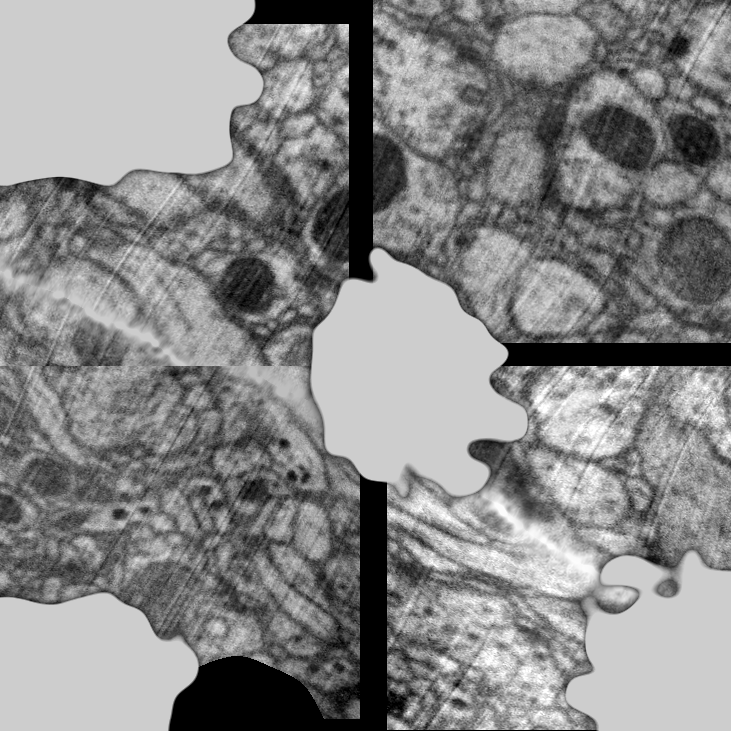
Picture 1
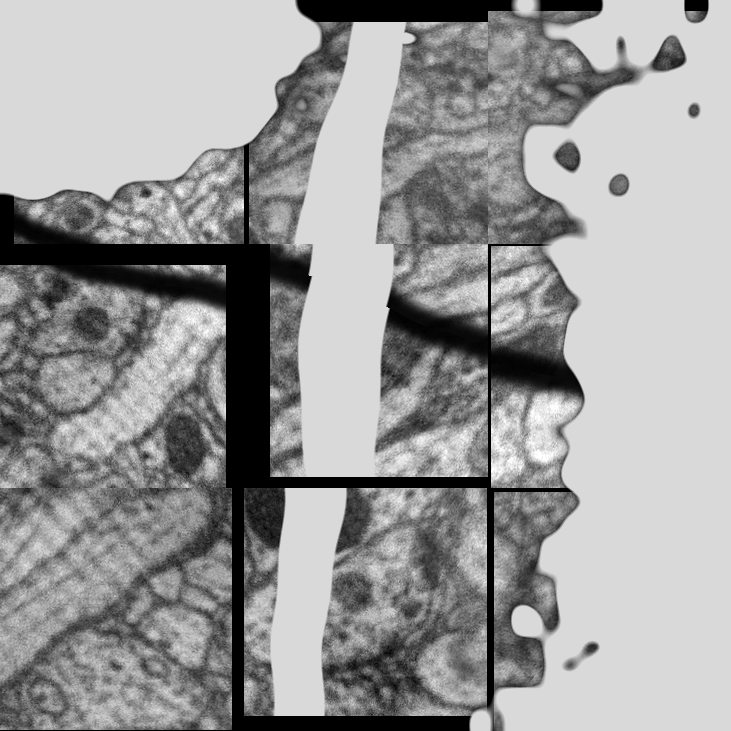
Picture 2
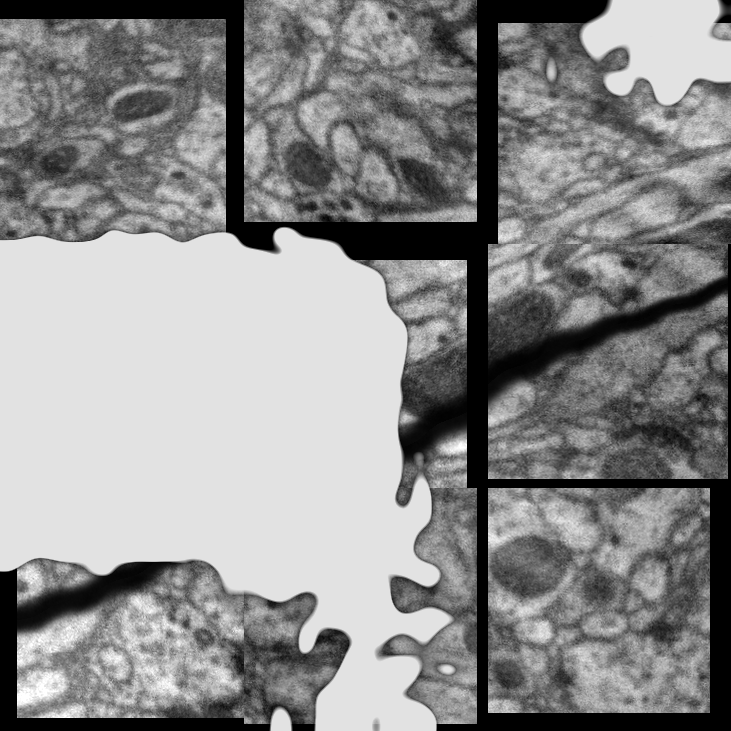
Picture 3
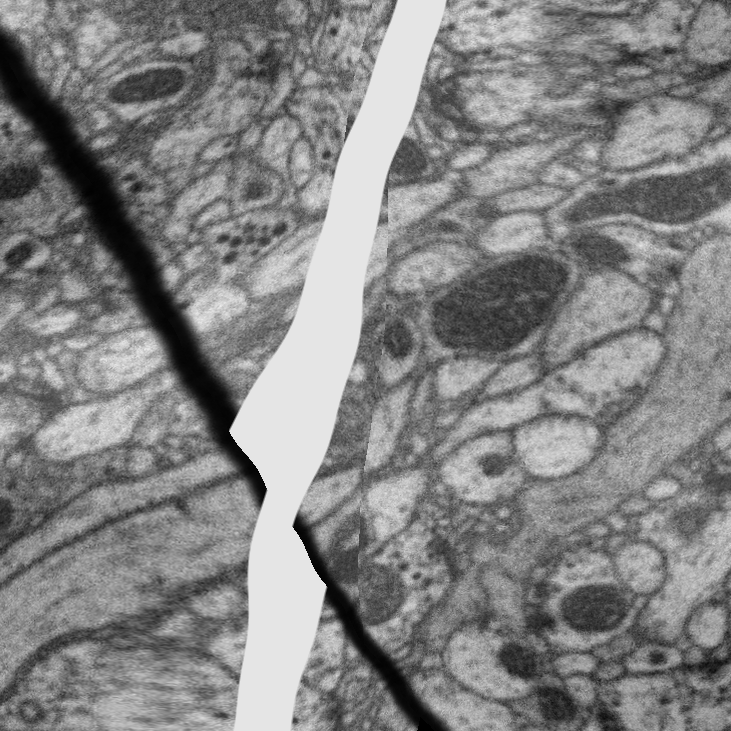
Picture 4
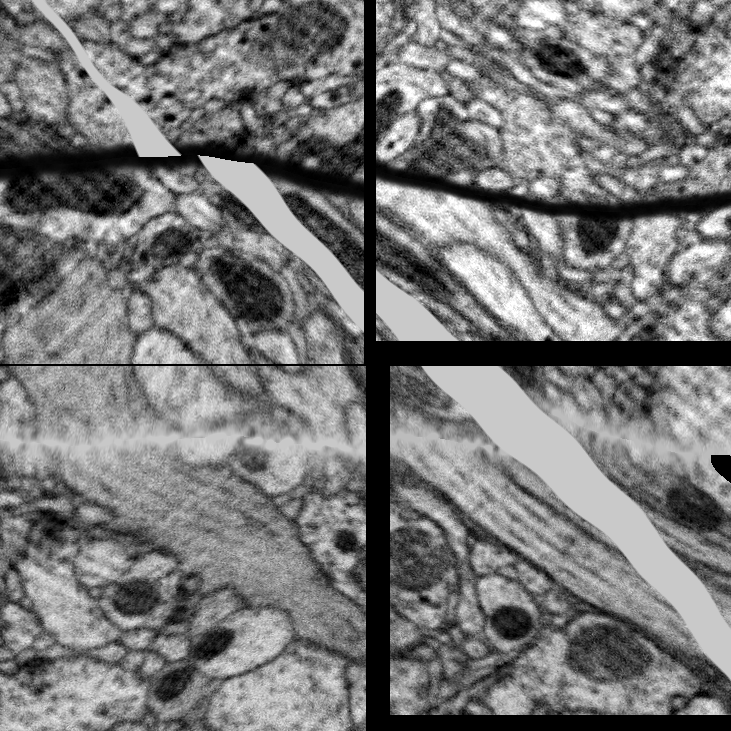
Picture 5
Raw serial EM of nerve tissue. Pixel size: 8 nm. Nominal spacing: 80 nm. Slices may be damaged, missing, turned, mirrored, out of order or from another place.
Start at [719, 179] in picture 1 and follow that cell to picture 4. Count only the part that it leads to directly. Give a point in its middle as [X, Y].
[707, 625]

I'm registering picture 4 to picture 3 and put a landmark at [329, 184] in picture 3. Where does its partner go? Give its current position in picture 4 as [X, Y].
[277, 199]

